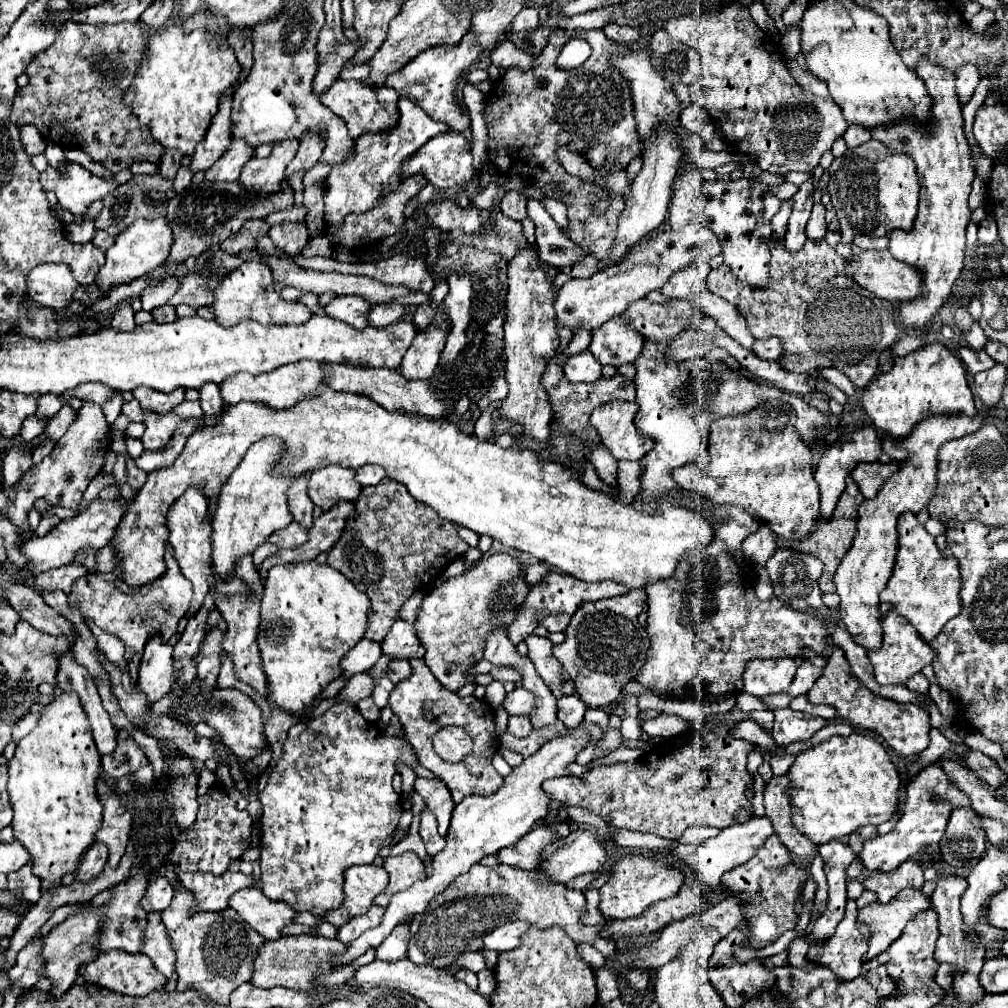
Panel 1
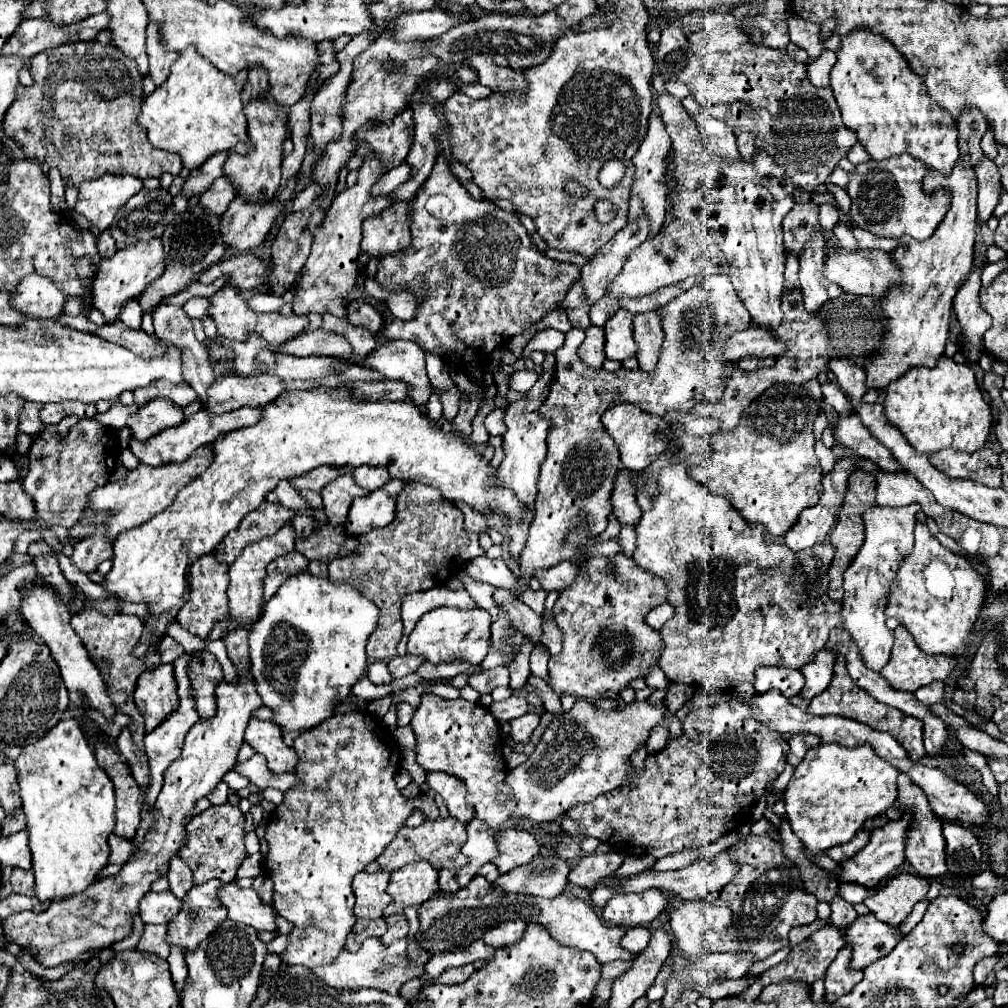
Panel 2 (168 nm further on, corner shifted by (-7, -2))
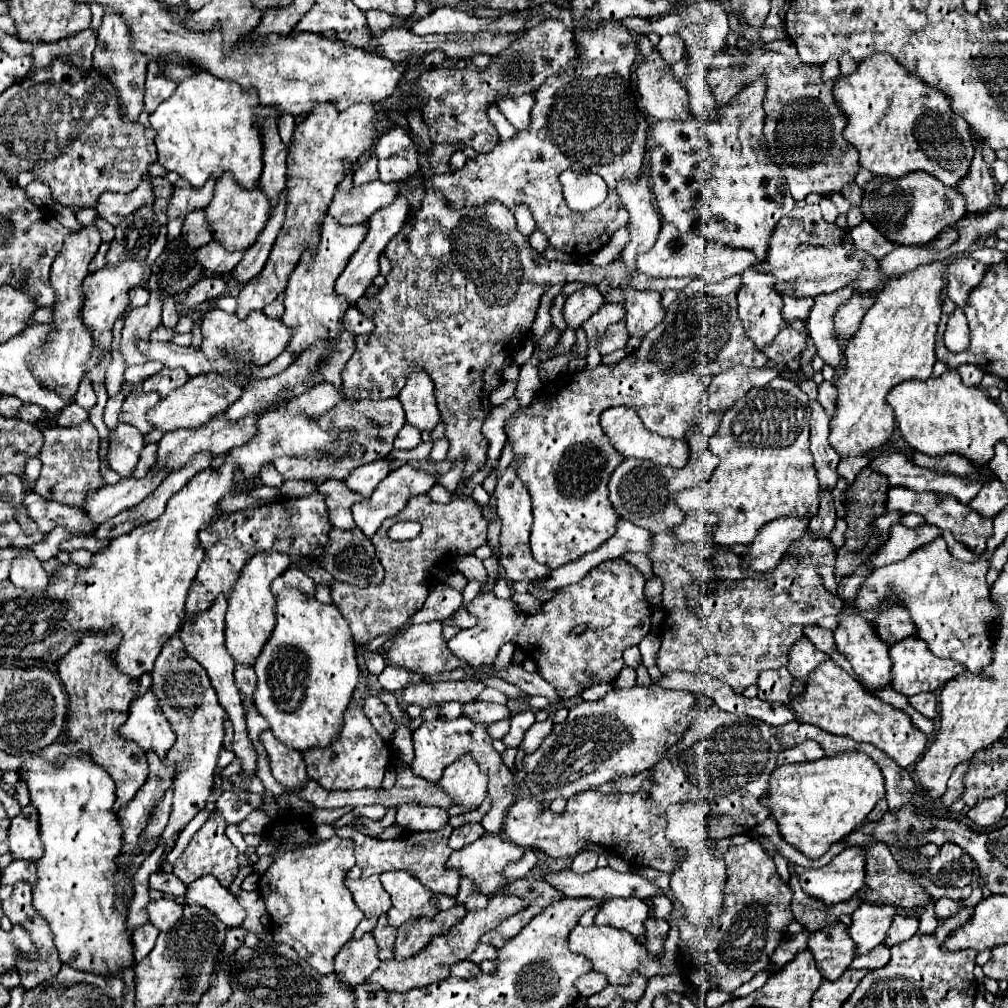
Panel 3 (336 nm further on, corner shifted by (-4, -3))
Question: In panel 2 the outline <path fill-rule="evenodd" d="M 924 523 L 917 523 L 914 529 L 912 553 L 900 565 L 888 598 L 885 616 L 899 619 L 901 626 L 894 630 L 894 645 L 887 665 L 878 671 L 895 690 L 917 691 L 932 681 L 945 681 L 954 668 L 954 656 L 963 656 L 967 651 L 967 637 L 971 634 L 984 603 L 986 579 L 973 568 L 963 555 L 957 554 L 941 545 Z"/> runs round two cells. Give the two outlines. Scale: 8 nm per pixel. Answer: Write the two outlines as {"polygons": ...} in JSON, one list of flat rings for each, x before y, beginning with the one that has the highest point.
{"polygons":[[[917,523,914,529,914,547,912,553,900,565,888,598,885,616,899,619,902,626,911,633,919,649,929,655,963,656,967,651,967,637,971,634,984,603,986,579,973,568,963,555,957,554,941,545,924,523]],[[901,625,894,630,894,645,890,659,878,673,881,674,883,680,889,683,891,688,914,693,914,691,930,684,932,681,945,681,947,676,950,675,949,673,952,672,954,665,955,661,952,655,929,655,919,649,911,633,907,631,905,626]]]}

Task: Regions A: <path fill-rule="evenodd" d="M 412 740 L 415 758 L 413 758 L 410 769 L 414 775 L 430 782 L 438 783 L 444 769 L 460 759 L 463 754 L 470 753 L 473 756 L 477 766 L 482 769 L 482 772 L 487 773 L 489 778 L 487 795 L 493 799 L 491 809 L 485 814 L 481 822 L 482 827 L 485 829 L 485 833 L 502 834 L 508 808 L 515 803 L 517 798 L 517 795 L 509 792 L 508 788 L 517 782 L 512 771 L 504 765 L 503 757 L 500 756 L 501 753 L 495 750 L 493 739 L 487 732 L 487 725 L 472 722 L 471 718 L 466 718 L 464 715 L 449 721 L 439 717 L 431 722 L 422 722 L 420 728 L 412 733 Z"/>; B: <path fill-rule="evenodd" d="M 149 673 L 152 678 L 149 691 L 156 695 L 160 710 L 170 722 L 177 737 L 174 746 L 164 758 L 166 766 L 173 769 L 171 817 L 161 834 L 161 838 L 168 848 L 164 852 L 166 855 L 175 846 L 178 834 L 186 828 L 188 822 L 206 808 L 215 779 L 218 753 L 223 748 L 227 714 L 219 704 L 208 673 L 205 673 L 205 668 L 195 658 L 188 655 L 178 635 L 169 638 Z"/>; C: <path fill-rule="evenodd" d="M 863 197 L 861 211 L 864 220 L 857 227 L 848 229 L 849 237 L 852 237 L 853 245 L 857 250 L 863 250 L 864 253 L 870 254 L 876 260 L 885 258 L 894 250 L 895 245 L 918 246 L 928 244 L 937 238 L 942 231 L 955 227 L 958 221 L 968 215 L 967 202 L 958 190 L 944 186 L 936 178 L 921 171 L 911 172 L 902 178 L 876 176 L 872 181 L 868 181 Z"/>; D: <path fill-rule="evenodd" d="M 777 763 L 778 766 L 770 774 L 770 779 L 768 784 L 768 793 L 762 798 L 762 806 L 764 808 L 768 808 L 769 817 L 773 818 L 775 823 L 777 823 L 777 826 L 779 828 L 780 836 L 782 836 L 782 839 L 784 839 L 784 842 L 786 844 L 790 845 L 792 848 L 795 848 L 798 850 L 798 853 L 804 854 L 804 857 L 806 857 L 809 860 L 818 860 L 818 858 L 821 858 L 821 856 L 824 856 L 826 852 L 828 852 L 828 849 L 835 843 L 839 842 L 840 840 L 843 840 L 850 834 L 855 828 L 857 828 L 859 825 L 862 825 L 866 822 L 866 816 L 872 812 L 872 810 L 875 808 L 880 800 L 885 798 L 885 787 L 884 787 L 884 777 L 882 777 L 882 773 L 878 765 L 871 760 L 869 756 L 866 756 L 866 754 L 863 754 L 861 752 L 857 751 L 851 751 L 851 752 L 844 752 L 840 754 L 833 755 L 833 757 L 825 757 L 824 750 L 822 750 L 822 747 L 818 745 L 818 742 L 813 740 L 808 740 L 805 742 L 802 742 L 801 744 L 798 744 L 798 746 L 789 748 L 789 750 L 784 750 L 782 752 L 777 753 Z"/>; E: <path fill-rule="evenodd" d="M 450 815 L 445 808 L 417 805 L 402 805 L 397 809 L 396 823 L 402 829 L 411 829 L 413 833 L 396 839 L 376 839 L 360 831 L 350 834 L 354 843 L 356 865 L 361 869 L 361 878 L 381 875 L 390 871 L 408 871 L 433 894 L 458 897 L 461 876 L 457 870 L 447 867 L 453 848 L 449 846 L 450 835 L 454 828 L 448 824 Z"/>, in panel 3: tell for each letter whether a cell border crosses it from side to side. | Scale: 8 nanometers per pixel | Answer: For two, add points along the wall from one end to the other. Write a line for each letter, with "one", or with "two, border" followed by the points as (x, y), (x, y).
A: one
B: one
C: two, border (864, 219), (869, 221), (894, 245)
D: two, border (824, 757), (817, 758), (814, 761), (788, 763), (778, 766)
E: two, border (447, 824), (438, 829), (413, 831)

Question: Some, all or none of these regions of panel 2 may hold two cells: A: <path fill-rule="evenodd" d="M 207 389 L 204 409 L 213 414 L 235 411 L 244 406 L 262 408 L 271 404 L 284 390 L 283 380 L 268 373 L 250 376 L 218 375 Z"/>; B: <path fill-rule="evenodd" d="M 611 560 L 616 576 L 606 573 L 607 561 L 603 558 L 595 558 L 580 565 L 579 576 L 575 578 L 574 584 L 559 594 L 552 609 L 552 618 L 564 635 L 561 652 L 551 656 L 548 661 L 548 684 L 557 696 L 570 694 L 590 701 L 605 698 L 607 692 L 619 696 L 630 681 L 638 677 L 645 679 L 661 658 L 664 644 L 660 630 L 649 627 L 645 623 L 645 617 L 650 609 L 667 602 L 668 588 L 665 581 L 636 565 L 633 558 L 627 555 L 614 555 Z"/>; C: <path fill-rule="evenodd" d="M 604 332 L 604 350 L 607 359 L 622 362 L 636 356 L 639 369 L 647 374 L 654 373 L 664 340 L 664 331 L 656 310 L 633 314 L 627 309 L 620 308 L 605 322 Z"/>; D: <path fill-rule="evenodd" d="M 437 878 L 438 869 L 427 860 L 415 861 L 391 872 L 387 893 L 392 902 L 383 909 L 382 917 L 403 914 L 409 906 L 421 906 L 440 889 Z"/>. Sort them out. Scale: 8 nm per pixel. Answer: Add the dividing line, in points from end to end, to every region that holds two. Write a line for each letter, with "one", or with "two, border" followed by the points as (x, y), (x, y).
A: one
B: one
C: two, border (635, 314), (632, 320), (632, 327), (637, 347), (636, 355)
D: one

